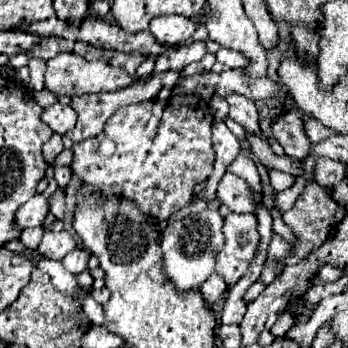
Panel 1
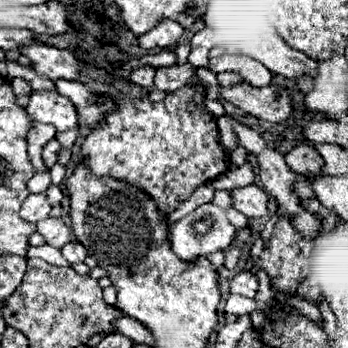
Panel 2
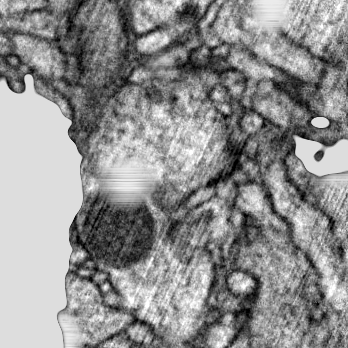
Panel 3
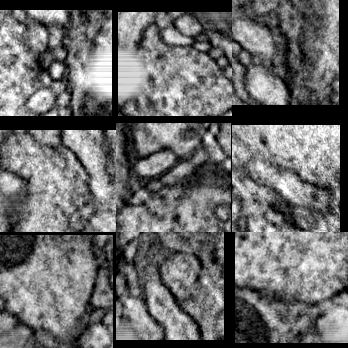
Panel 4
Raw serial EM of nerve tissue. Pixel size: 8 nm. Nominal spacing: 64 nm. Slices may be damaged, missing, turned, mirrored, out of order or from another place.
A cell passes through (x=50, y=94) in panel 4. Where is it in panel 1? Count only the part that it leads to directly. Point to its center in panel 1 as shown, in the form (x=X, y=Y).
(x=34, y=213)

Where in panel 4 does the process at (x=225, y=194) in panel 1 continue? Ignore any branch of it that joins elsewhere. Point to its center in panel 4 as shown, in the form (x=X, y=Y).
(x=152, y=332)

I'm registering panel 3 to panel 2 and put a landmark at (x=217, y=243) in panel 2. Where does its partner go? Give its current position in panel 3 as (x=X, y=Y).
(x=215, y=240)

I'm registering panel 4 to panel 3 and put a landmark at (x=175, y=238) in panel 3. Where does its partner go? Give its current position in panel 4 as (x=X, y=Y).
(x=58, y=243)

